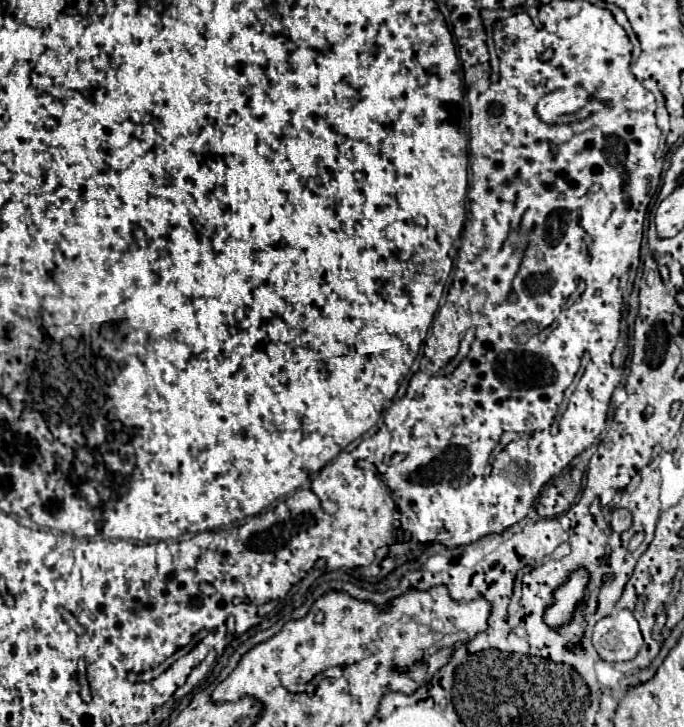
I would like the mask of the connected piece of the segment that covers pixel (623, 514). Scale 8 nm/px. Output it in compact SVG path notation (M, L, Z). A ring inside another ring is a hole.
M619 508L619 510L613 512L611 524L613 524L613 530L615 530L615 532L625 532L625 530L631 528L631 524L633 524L633 516L631 516L629 510Z

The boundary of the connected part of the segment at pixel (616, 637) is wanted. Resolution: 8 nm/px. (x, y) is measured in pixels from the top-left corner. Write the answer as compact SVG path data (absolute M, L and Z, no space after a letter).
M617 610L595 624L593 646L607 662L623 662L637 656L643 646L639 624L631 610Z

